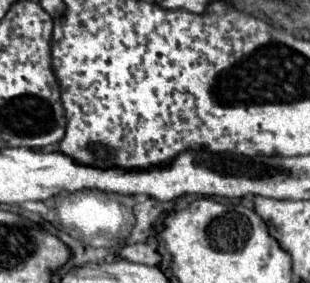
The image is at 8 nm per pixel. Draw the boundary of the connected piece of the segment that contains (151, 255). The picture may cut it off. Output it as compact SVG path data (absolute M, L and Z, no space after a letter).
M126 244L118 250L118 256L128 262L136 262L136 264L160 266L160 254L150 244Z

